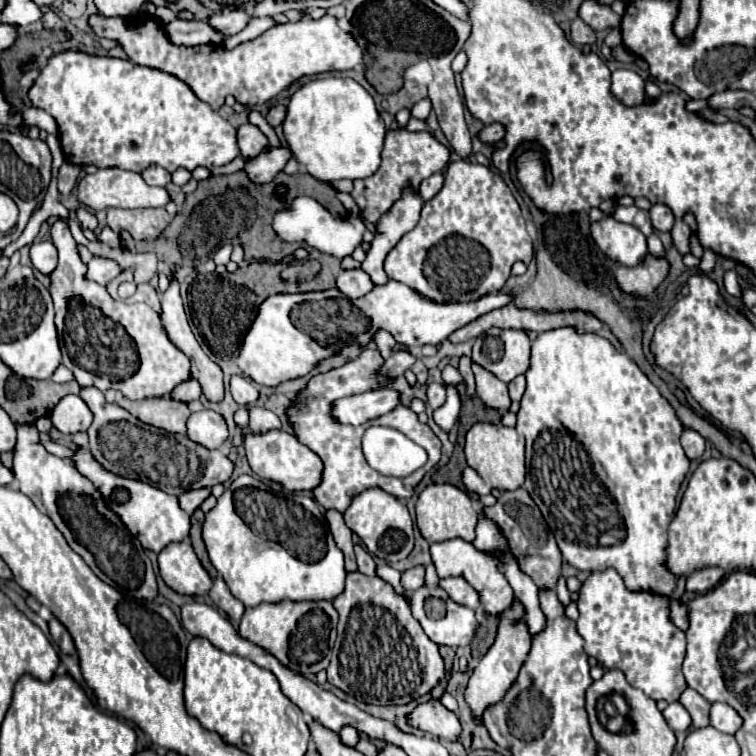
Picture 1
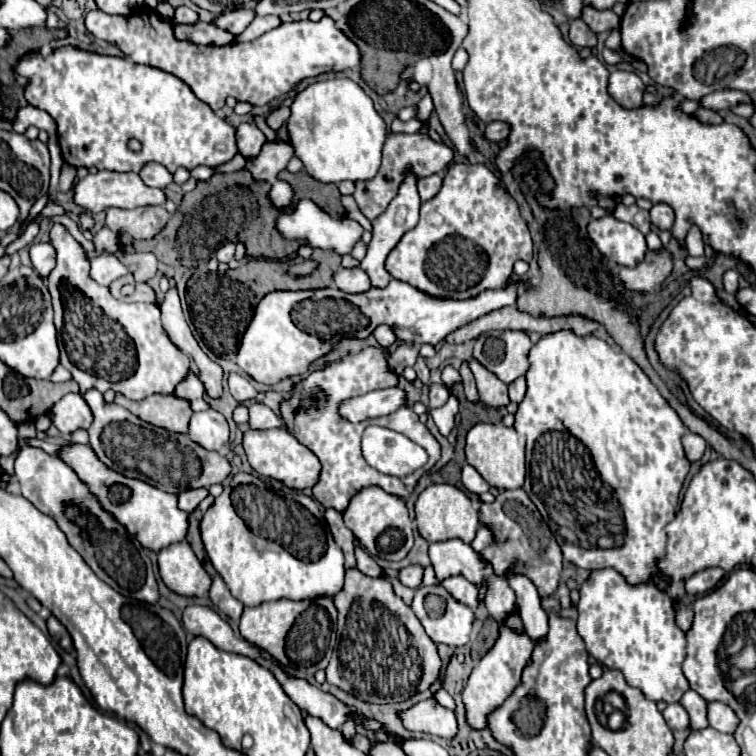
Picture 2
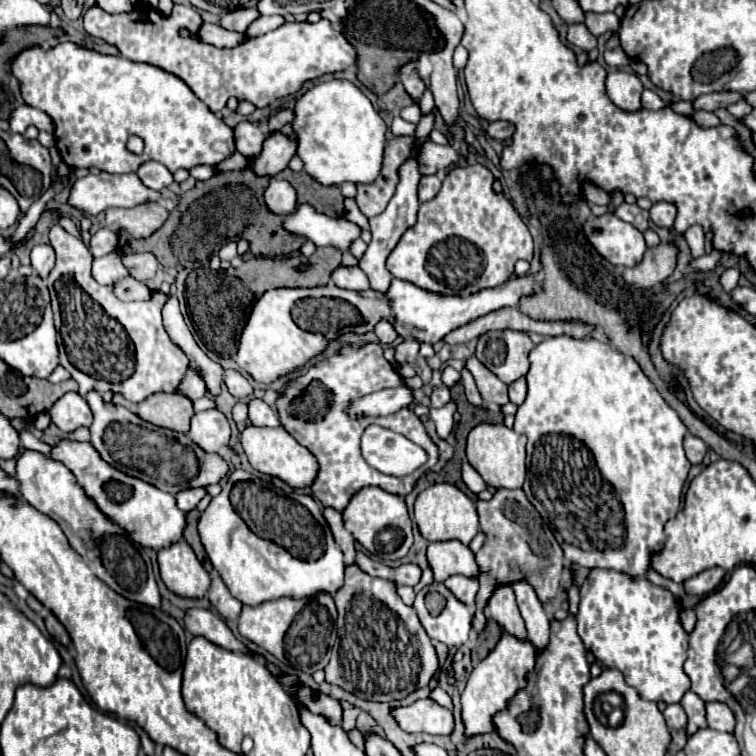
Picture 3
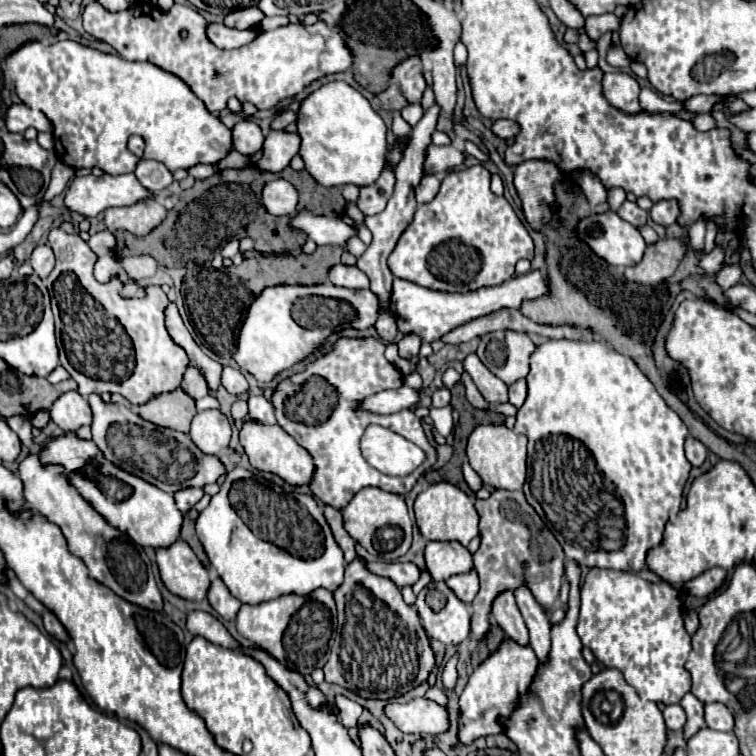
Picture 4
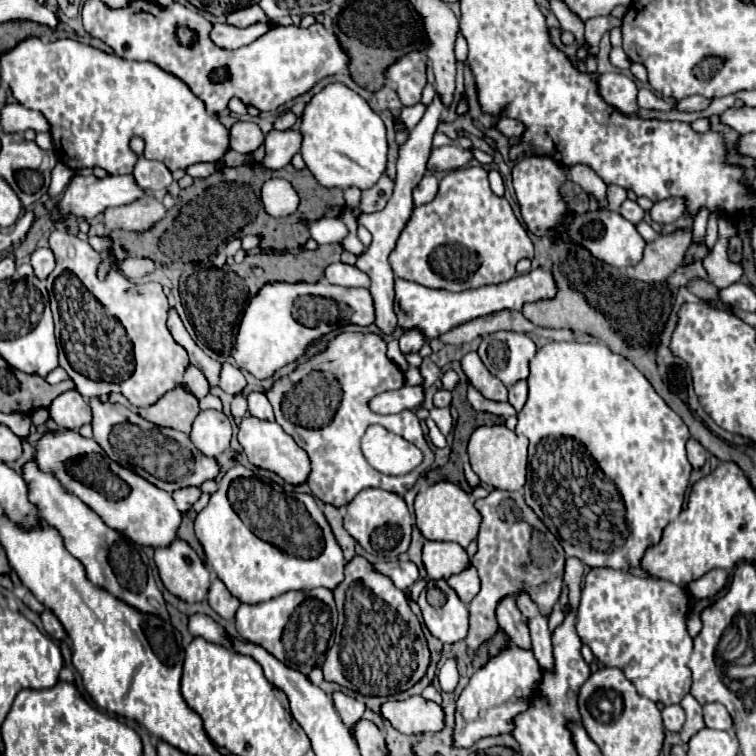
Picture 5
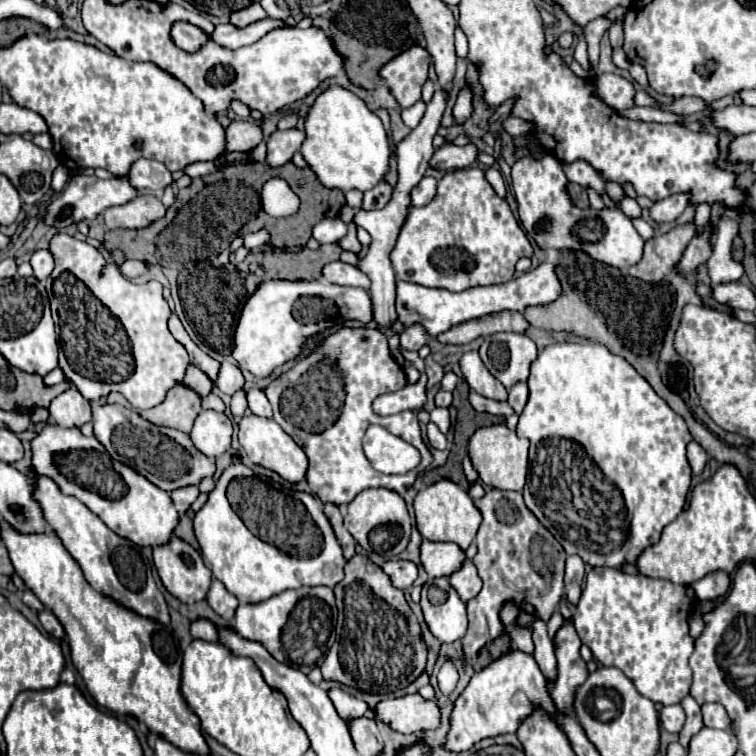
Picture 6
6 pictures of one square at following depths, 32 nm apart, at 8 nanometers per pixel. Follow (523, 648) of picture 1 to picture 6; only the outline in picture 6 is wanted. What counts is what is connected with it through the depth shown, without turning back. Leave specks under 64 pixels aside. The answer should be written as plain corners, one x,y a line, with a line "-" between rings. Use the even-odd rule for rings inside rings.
510,648
506,654
492,660
486,668
470,678
470,684
454,702
446,748
462,752
472,748
482,738
516,732
520,720
524,720
524,712
528,712
536,700
544,700
544,680
546,678
540,672
534,656
518,648

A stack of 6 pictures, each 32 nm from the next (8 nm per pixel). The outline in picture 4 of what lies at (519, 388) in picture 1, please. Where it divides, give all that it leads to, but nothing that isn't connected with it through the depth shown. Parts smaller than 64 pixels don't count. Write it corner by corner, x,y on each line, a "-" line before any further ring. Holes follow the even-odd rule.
520,378
520,380
516,380
516,382
510,386
510,402
512,402
516,408
520,408
520,406
524,404
524,400
526,400
526,380

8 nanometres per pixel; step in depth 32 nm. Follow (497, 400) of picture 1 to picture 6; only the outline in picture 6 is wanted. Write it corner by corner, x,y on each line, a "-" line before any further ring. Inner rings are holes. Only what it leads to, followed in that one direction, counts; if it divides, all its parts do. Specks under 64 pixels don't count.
476,350
466,352
460,358
460,368
462,368
462,374
472,390
476,390
478,394
492,398
492,400
506,400
506,396
508,396
506,388
500,384
500,380
496,380
488,372
488,368
484,366
484,362
480,360

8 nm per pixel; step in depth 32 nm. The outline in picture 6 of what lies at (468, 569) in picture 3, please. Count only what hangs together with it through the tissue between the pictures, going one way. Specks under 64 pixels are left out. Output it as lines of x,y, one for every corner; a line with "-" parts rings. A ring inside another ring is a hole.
424,540
420,548
420,562
430,578
450,576
462,568
466,560
464,550
454,542
430,542

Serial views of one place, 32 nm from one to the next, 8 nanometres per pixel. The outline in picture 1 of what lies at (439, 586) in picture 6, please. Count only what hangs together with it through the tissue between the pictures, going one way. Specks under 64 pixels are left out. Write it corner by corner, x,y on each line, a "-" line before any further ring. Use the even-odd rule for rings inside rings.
424,586
416,590
410,598
410,606
412,606
412,616
420,622
424,634
438,646
460,648
470,644
478,626
474,610
452,602
442,588
-
426,598
442,598
446,602
446,614
442,618
430,618
424,608

